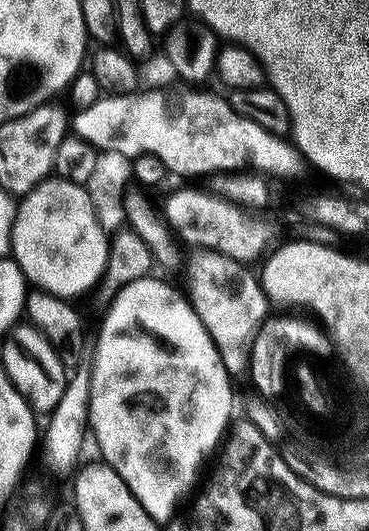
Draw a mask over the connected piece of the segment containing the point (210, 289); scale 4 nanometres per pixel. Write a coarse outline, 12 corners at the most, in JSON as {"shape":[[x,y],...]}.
{"shape":[[198,250],[185,291],[227,372],[249,369],[268,316],[245,263]]}

